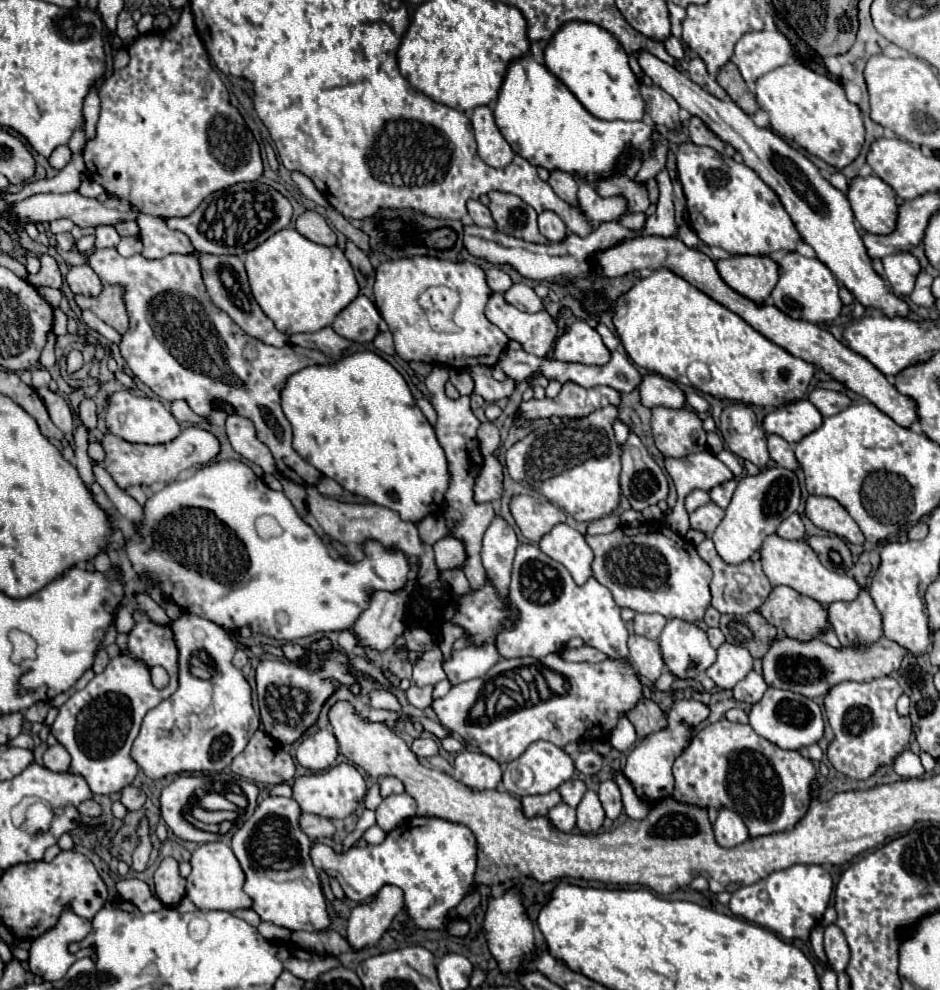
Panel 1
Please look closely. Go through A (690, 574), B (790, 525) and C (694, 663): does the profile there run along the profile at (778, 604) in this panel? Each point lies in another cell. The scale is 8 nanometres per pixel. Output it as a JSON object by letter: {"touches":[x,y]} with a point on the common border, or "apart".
{"A":"apart","B":"apart","C":"apart"}

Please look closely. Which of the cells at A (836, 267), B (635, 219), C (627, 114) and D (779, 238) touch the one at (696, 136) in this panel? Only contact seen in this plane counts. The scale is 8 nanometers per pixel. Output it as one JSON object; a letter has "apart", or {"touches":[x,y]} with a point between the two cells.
{"A":{"touches":[714,133]},"B":"apart","C":"apart","D":{"touches":[712,148]}}

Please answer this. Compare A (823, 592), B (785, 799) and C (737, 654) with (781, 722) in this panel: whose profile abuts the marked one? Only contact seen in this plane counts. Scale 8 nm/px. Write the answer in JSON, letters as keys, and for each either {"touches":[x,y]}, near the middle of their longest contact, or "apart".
{"A":"apart","B":{"touches":[769,740]},"C":"apart"}

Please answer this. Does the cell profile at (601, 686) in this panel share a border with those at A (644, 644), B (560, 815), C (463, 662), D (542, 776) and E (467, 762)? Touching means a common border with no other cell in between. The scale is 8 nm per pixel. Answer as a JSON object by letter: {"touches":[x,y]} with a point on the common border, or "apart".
{"A":{"touches":[634,668]},"B":"apart","C":{"touches":[478,677]},"D":{"touches":[540,740]},"E":{"touches":[487,755]}}

